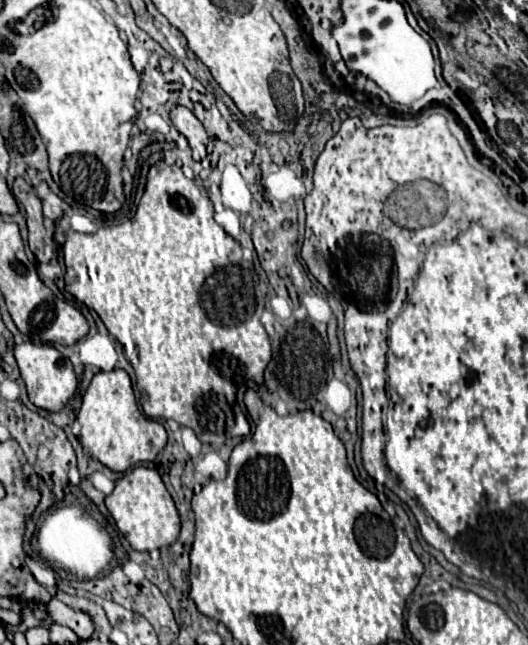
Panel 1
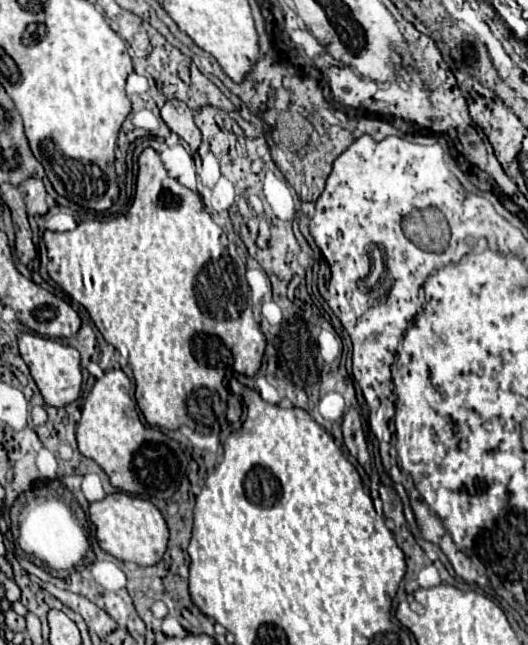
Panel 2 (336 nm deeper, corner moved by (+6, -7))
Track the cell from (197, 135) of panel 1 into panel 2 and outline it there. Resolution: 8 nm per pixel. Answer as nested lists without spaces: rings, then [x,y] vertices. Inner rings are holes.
[[[172,99],[166,101],[162,107],[162,119],[164,123],[170,127],[170,131],[174,131],[178,137],[182,137],[192,151],[198,151],[200,147],[200,129],[194,123],[194,113],[188,109],[186,103]]]

